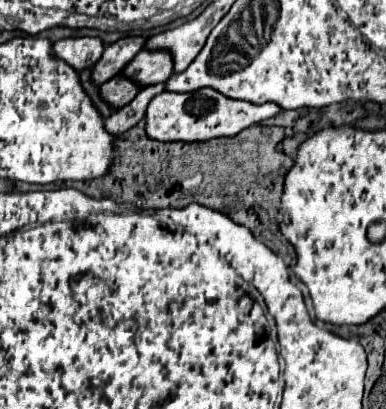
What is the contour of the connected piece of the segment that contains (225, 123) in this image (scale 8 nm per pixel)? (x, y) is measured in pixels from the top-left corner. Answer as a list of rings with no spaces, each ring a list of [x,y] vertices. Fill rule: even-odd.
[[[200,88],[198,92],[162,92],[152,98],[146,110],[146,134],[160,142],[202,142],[222,136],[236,136],[238,132],[260,124],[262,120],[268,120],[282,112],[278,104],[250,104],[246,100],[230,100],[228,96],[222,96],[220,92],[214,92],[214,88]]]

